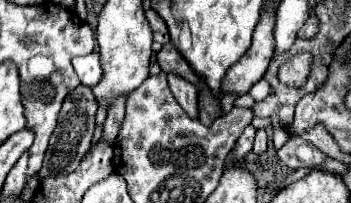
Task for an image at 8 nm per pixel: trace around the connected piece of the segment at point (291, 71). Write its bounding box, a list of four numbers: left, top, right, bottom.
[278,52,312,86]

